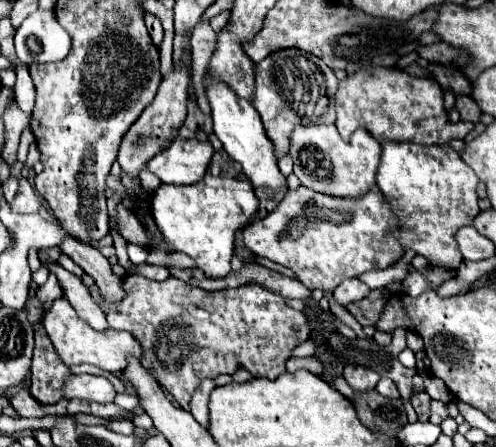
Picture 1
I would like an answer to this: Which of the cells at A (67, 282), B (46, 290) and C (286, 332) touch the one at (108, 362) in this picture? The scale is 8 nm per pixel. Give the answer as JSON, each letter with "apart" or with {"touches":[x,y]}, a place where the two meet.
{"A":{"touches":[81,318]},"B":{"touches":[52,302]},"C":{"touches":[131,335]}}

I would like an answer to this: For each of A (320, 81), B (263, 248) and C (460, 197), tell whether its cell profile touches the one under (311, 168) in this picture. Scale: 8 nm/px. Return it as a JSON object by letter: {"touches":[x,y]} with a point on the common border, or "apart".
{"A":{"touches":[305,125]},"B":{"touches":[336,196]},"C":{"touches":[378,163]}}

